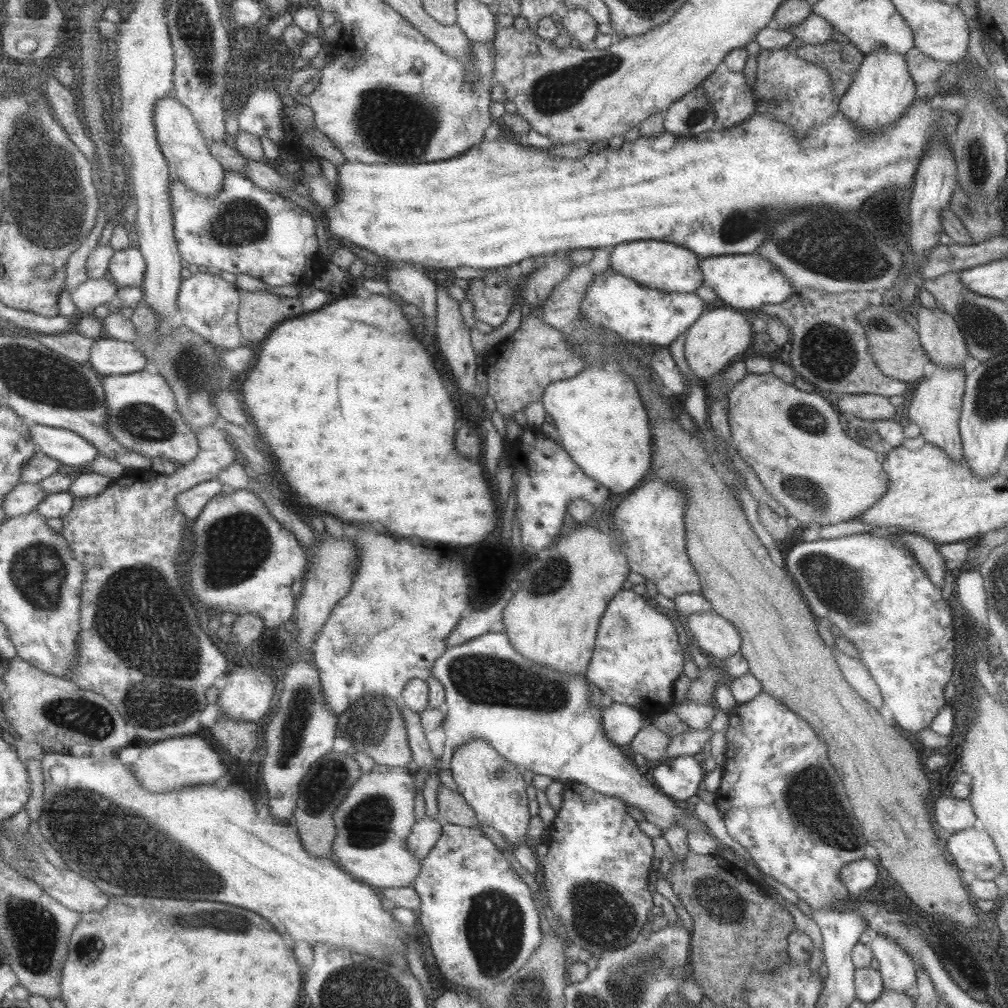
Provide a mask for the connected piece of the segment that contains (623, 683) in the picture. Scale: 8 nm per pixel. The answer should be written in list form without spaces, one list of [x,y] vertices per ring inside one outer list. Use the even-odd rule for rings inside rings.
[[[619,590],[615,592],[615,596],[601,615],[594,649],[584,676],[595,688],[611,696],[613,702],[628,704],[652,719],[655,714],[667,710],[674,704],[673,686],[677,678],[683,674],[682,664],[683,653],[669,616],[657,612],[652,603],[634,594],[632,590]]]

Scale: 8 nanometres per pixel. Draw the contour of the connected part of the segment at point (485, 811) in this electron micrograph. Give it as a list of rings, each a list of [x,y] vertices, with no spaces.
[[[473,738],[469,744],[457,748],[450,763],[457,790],[475,809],[480,824],[490,824],[502,832],[513,846],[527,844],[527,830],[530,824],[525,798],[525,782],[519,774],[519,767],[503,756],[487,740]]]

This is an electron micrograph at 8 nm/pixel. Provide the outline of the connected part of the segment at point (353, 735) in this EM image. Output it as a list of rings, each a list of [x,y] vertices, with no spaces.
[[[366,694],[339,717],[339,722],[339,736],[347,736],[349,742],[353,742],[359,752],[369,754],[376,765],[397,768],[409,766],[414,761],[406,720],[396,699],[380,694]]]

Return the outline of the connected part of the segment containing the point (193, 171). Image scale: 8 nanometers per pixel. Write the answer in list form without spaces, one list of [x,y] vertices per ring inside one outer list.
[[[176,96],[159,99],[155,109],[155,126],[158,129],[162,151],[177,177],[188,184],[188,187],[208,197],[222,190],[227,168],[211,152],[210,145],[201,132],[194,113],[186,104],[183,104]]]

